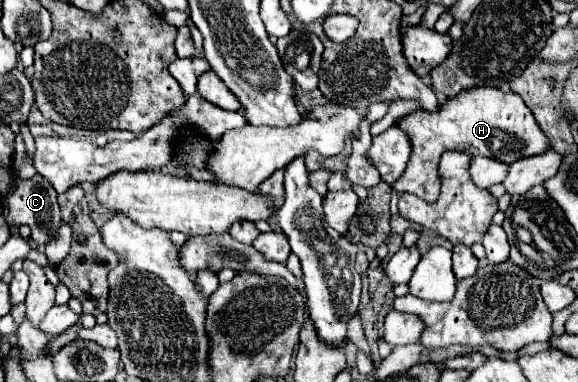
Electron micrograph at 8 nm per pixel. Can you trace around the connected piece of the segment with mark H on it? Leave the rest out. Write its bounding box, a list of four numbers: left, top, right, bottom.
[391,86,549,202]

